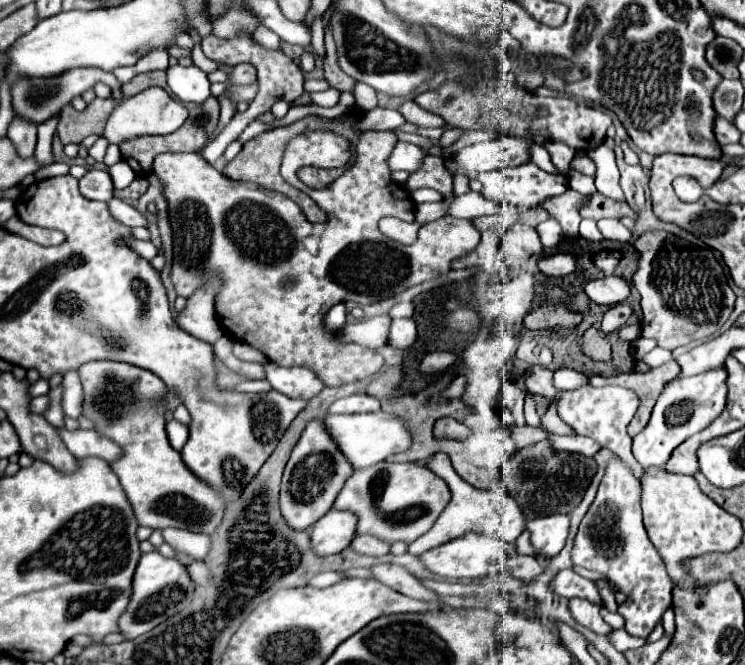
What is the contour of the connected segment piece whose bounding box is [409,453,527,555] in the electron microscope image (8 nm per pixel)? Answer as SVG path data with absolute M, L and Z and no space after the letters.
M435 453L435 455L431 455L429 461L427 461L427 467L435 475L439 475L441 479L445 479L445 483L449 485L453 497L451 497L449 505L445 507L445 511L435 521L435 525L425 535L421 535L417 541L413 541L409 545L409 553L423 555L425 551L429 551L429 549L433 549L437 545L443 545L443 543L451 541L453 537L461 537L463 533L469 533L469 531L485 533L489 537L499 537L499 539L509 541L509 543L513 543L525 531L527 517L525 517L525 513L521 513L521 507L517 505L517 501L513 501L513 497L509 497L509 495L501 495L501 501L499 501L499 497L495 497L493 493L475 489L473 485L465 483L455 473L455 469L451 467L451 459L449 459L447 453Z

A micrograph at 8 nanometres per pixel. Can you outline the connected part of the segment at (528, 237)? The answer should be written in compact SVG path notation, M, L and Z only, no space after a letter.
M516 223L506 232L500 243L501 259L509 267L511 263L524 262L531 255L541 255L543 245L535 229Z

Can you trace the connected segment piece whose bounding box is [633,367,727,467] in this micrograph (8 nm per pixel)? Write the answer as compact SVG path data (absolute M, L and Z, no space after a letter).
M717 367L693 377L683 377L667 383L653 407L653 415L647 427L637 437L633 437L633 455L637 463L643 463L643 467L663 467L677 445L703 431L713 419L717 419L717 415L721 415L725 407L725 377L727 369Z

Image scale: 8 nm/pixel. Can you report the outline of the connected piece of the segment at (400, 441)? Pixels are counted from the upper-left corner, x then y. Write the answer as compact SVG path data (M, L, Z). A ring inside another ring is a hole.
M385 411L357 413L357 415L327 415L325 423L327 423L329 433L337 441L339 449L343 451L343 455L351 461L355 469L363 469L373 463L385 461L389 455L403 453L413 443L407 423L401 417L393 413L385 413Z

